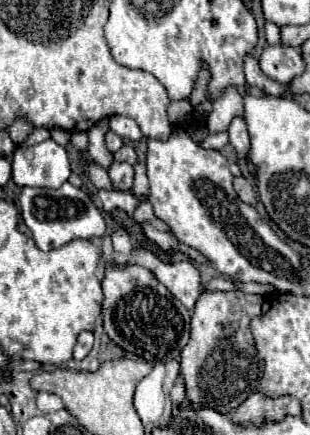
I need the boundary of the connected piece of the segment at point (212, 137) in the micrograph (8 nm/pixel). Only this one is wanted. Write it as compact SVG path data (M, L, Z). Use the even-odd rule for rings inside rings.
M227 132L209 134L209 136L201 142L201 146L203 146L203 148L223 148L225 144L229 144L229 136L227 136Z

